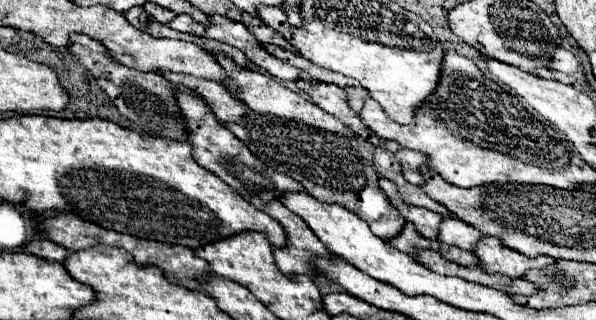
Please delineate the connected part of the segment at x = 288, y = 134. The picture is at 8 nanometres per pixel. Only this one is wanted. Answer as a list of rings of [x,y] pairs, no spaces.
[[[248,111],[240,121],[234,123],[224,123],[224,127],[228,127],[260,161],[264,161],[264,165],[292,177],[294,181],[298,181],[306,193],[310,193],[312,197],[326,201],[326,203],[340,203],[346,209],[354,211],[360,219],[364,219],[370,225],[370,231],[382,239],[390,239],[394,235],[398,235],[404,227],[404,217],[398,213],[398,209],[394,209],[388,203],[388,197],[380,191],[378,187],[378,173],[374,171],[372,165],[372,151],[374,145],[356,137],[354,139],[346,139],[342,135],[324,131],[324,129],[316,129],[298,121],[284,121],[280,117],[272,117],[272,115],[258,115]]]

